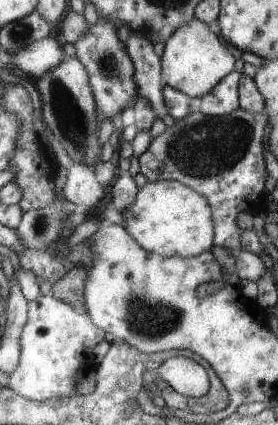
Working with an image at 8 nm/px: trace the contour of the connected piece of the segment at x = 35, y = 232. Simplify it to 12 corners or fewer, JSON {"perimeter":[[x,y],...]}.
{"perimeter":[[56,201],[22,213],[16,229],[26,249],[59,237],[74,207]]}

